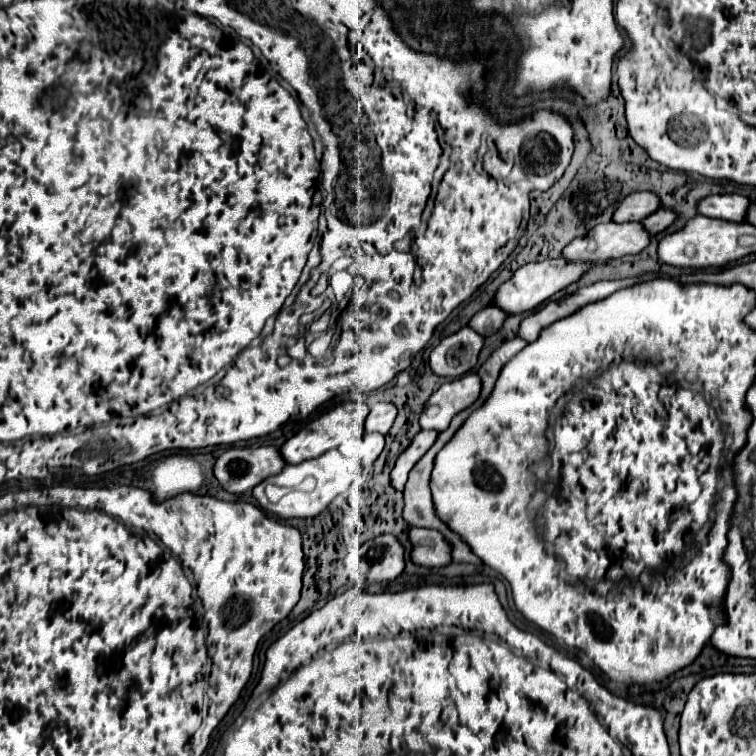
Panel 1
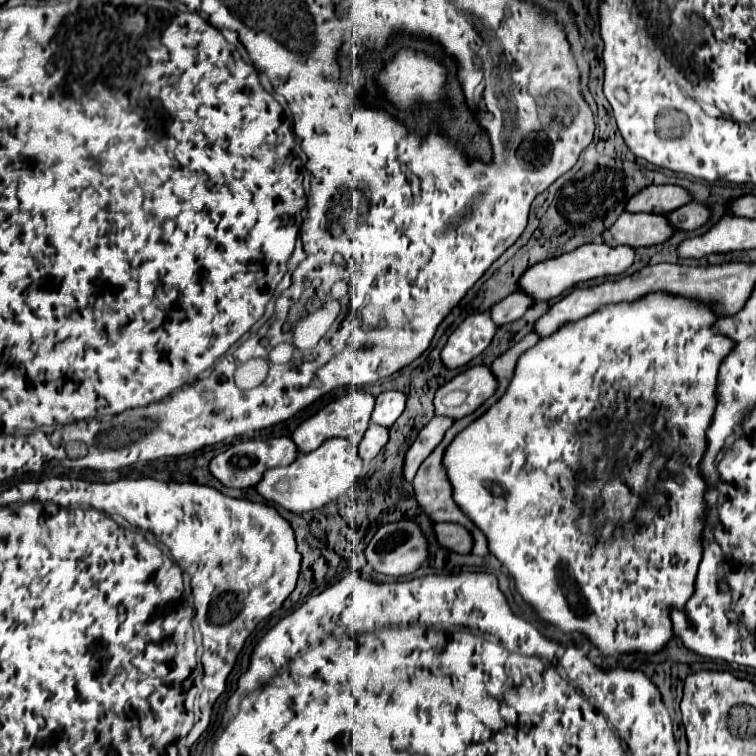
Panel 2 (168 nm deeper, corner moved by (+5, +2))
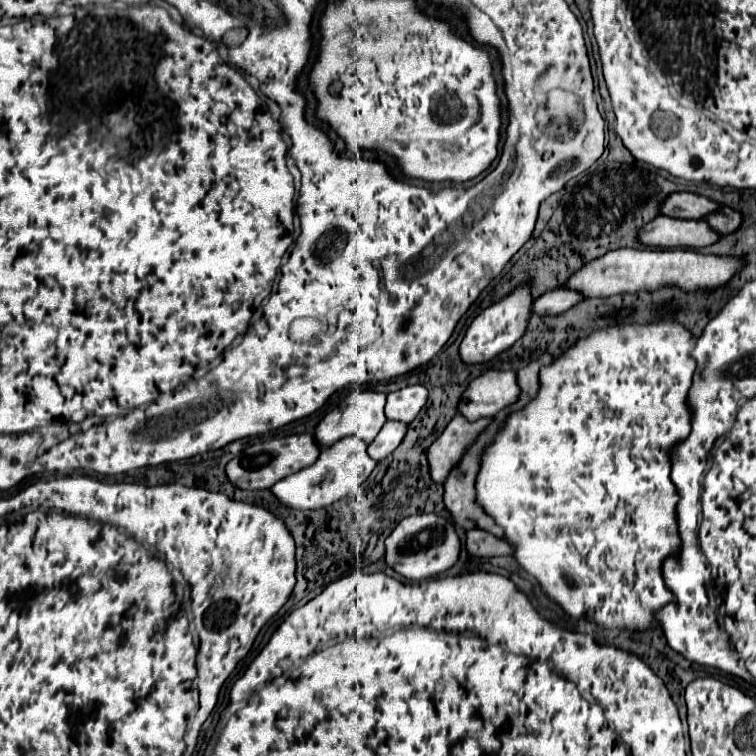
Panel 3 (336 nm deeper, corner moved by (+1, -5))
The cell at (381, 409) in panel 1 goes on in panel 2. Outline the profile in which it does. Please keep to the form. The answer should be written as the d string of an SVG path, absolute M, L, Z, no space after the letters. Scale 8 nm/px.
M383 392L375 400L375 408L371 414L371 424L379 426L391 426L405 410L405 400L407 396L403 392Z

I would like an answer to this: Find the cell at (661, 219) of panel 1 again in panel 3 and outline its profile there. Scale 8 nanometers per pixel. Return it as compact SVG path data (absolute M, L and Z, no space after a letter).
M721 207L719 211L711 213L709 217L705 217L705 221L709 221L709 225L721 233L721 235L727 235L727 233L735 233L743 221L743 215L731 207Z

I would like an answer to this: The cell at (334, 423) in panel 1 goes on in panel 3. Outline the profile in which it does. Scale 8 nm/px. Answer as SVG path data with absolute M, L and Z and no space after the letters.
M362 388L355 389L348 393L341 401L341 406L335 406L327 412L327 415L321 419L321 423L315 429L315 439L321 447L331 447L333 443L337 443L339 439L347 437L347 435L357 435L361 437L365 443L371 443L377 433L381 431L381 427L387 423L387 417L383 413L385 407L385 393L377 393L372 389Z

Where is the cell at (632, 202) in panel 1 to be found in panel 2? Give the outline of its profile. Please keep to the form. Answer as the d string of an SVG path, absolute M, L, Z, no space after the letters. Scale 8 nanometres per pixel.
M647 186L627 202L625 210L627 212L669 214L687 202L691 202L689 192L679 186Z

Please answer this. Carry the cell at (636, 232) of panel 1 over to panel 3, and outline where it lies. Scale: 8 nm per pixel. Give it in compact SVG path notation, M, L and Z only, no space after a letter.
M659 215L649 225L639 231L639 239L649 247L693 247L701 249L719 241L719 233L709 229L707 221L691 221L691 219L673 219Z

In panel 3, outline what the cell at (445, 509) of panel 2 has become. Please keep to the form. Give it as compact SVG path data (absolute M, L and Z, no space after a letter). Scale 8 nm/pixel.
M461 463L447 477L443 499L457 525L465 529L485 529L497 537L503 537L503 529L481 509L481 505L477 505L475 481L469 473L461 473Z

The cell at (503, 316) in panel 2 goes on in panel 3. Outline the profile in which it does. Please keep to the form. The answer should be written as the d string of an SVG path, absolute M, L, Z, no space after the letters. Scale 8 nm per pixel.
M559 287L559 289L547 291L541 297L537 297L533 301L533 313L537 313L537 315L559 315L559 313L565 313L567 309L571 309L573 305L581 303L583 299L585 299L583 293L569 289L569 287Z

